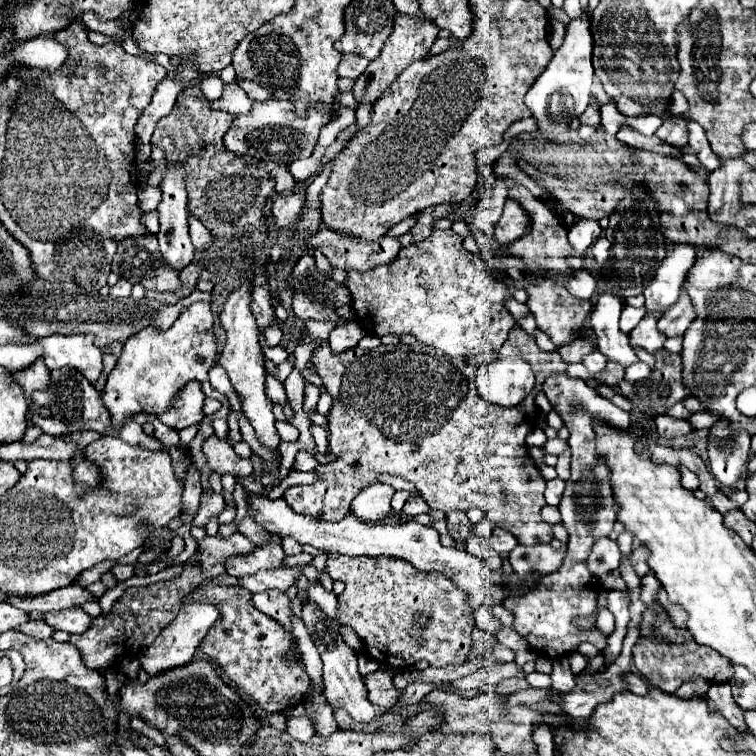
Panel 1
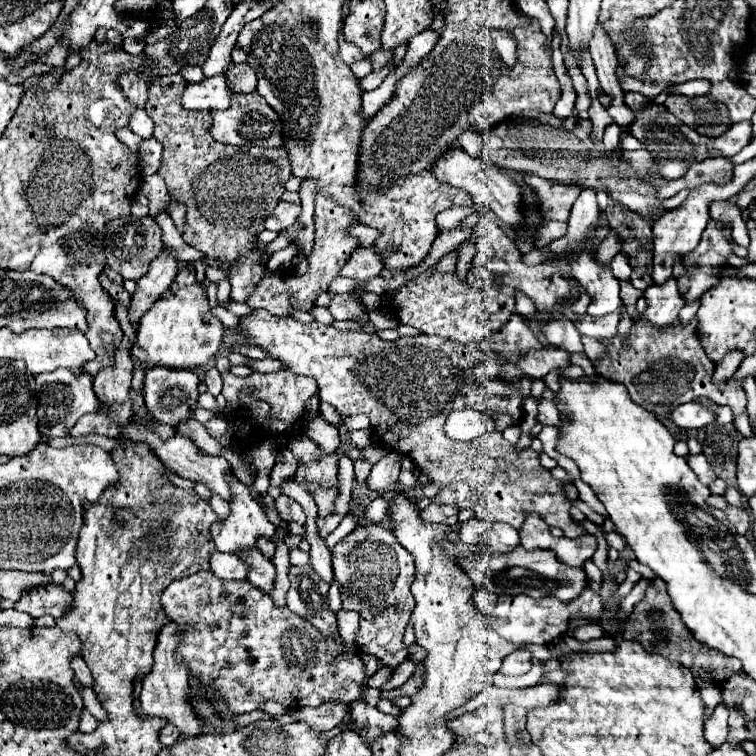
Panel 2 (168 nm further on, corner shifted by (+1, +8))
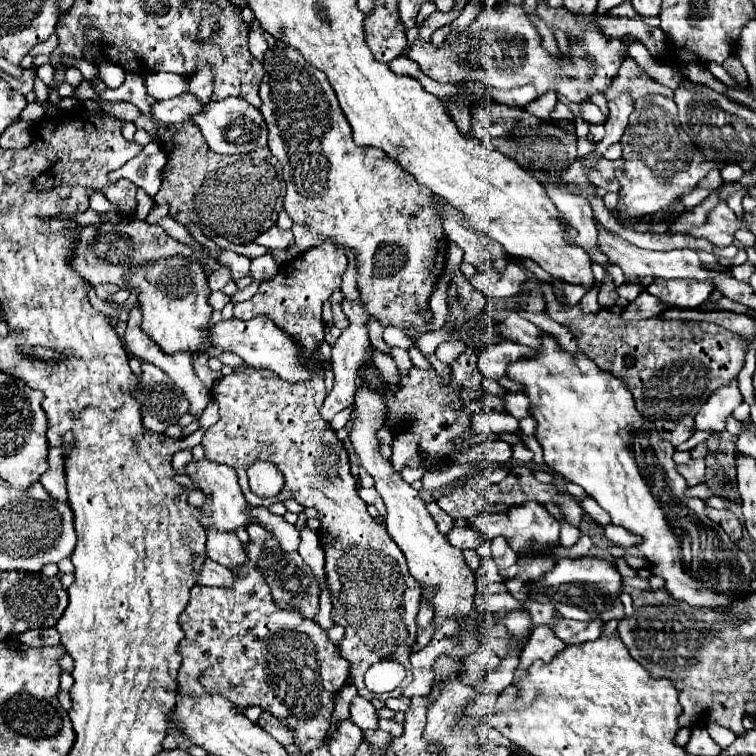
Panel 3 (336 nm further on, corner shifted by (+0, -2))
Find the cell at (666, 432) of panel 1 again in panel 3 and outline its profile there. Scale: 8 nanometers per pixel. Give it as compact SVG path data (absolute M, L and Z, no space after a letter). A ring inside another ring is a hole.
M731 382L729 386L721 386L717 388L711 398L701 406L701 410L697 412L695 418L695 426L693 432L699 430L709 430L709 432L723 432L725 430L725 420L727 416L743 402L737 382Z

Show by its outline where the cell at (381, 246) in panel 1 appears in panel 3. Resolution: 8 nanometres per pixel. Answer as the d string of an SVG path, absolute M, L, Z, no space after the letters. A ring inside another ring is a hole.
M343 298L341 302L343 306L343 312L345 316L349 318L349 326L343 330L343 334L339 336L339 340L333 344L333 352L331 352L331 368L333 368L333 374L335 374L335 384L333 384L333 392L325 398L323 406L321 406L321 418L325 422L331 422L331 418L341 412L343 408L351 406L353 404L353 398L355 398L355 390L357 390L357 368L363 366L365 358L371 356L371 342L369 342L369 320L371 316L367 314L365 310L365 304L361 302L361 298L355 298L355 300L349 300L349 298Z

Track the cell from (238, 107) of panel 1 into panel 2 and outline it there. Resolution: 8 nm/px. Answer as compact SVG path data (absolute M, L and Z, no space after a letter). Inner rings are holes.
M224 76L204 78L196 84L186 84L182 92L182 108L184 110L224 110L230 104L232 92L224 84Z

